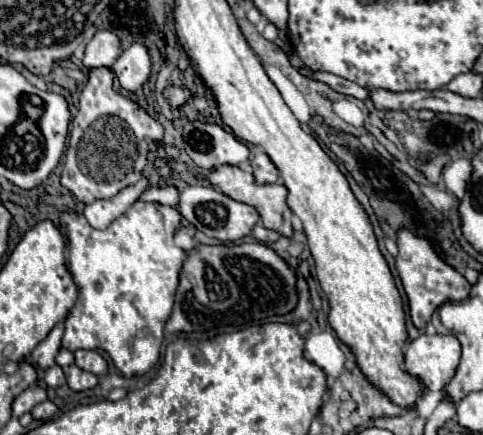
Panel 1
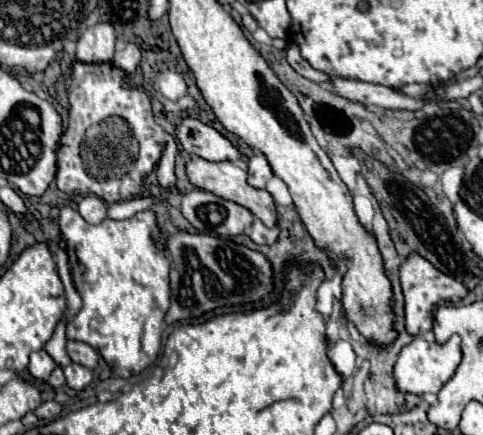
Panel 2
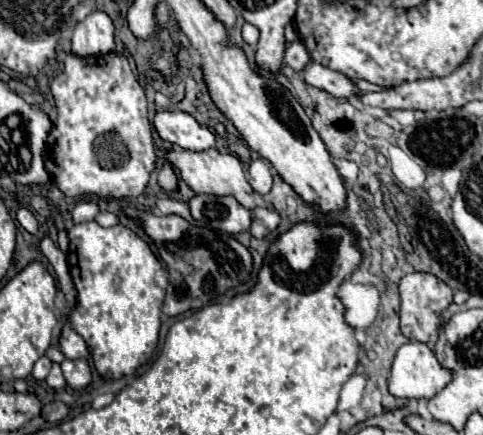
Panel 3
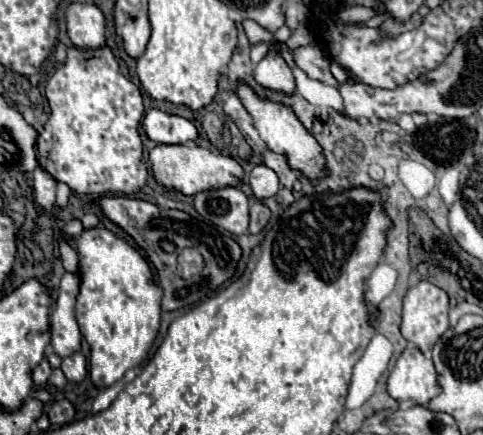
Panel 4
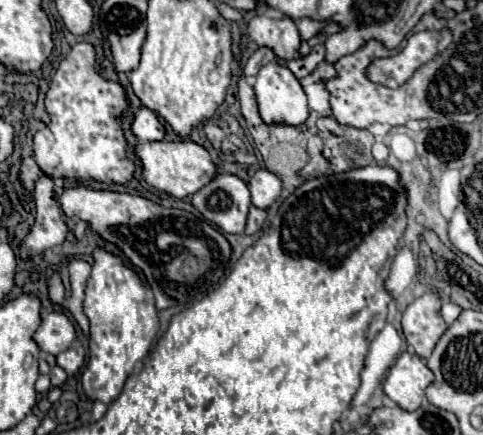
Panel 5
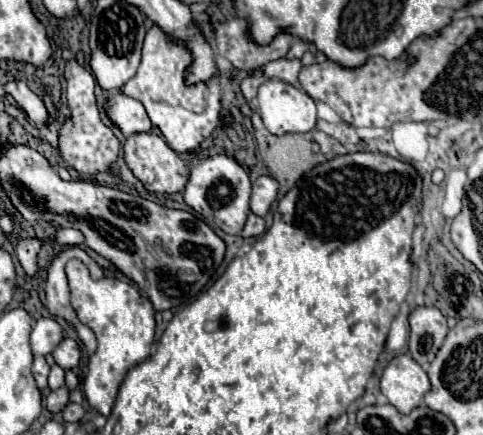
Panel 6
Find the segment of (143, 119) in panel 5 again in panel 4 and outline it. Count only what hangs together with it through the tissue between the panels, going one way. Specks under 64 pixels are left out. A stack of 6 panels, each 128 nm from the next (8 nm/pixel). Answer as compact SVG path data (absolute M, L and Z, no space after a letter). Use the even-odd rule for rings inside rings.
M160 110L146 112L142 120L142 130L150 140L162 142L162 144L186 144L198 138L196 126L190 120L182 116L172 116Z

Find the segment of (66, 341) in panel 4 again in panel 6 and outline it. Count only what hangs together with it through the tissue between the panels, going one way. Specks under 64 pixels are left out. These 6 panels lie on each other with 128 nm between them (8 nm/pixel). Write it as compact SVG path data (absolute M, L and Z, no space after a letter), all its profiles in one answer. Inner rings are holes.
M40 318L40 320L36 320L32 334L30 334L32 352L38 354L38 356L46 356L56 348L56 344L60 344L62 338L64 338L62 328L56 320Z

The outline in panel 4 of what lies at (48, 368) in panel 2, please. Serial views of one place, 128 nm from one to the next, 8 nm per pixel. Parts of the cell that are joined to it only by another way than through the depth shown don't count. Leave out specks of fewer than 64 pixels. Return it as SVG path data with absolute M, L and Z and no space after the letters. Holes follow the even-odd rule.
M44 358L36 368L34 368L34 384L36 386L44 386L46 382L48 382L48 378L50 378L50 374L52 374L52 368L50 368L50 364L48 364L48 360Z

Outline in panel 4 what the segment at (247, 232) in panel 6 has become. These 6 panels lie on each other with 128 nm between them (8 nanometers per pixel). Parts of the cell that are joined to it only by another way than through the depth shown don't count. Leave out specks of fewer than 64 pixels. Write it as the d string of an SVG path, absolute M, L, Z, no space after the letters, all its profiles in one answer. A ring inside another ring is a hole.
M254 202L250 206L250 234L258 234L268 224L268 218L270 218L268 206L262 202Z

